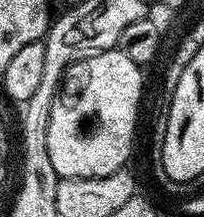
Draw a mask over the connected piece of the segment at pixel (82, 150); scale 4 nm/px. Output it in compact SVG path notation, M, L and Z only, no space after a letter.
M112 50L87 54L71 63L54 99L46 130L46 152L59 179L104 177L127 166L126 158L134 147L134 126L142 103L143 68L133 63L125 51Z

